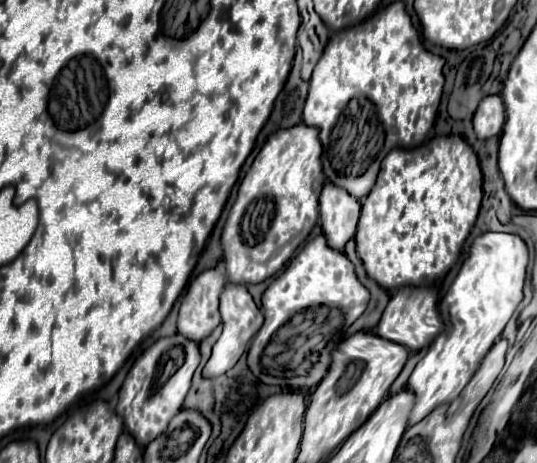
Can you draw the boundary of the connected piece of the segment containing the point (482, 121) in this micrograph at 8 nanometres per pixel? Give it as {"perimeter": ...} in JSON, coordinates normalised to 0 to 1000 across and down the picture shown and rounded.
{"perimeter":[[[914,205],[903,210],[892,222],[892,235],[881,253],[881,274],[885,274],[885,292],[892,300],[911,300],[922,292],[933,292],[940,266],[940,227],[937,214],[929,205]]]}

